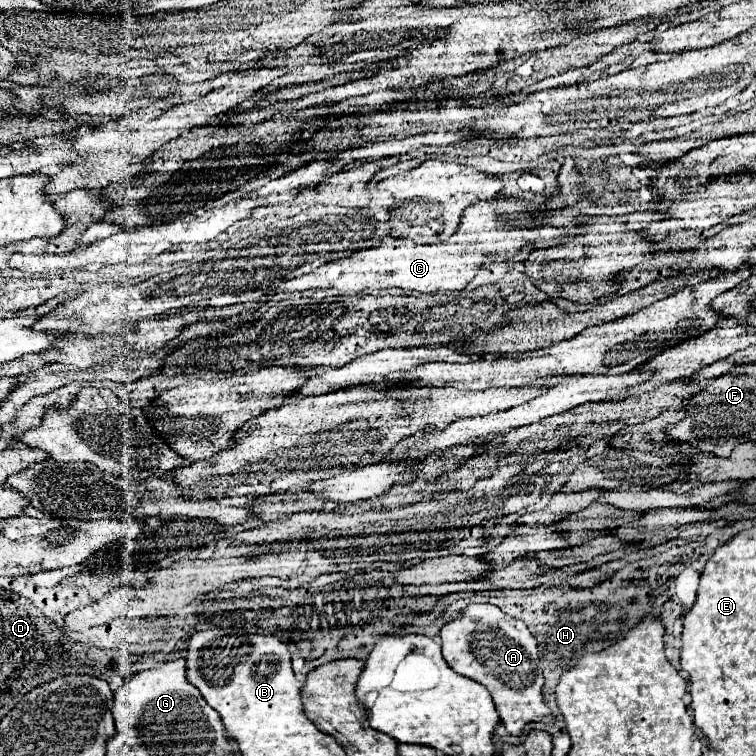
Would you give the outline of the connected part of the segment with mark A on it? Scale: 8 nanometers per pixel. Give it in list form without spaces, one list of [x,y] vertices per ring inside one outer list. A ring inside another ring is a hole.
[[[470,603],[456,619],[442,625],[440,639],[446,663],[456,673],[488,687],[502,725],[510,735],[520,735],[530,721],[554,721],[554,715],[542,699],[544,677],[538,661],[538,643],[520,619],[506,615],[490,603]]]

